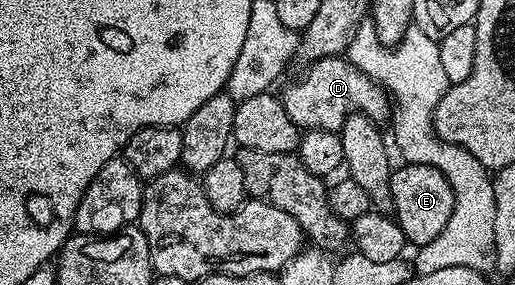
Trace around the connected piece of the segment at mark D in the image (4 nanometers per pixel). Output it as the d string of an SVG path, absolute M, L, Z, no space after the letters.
M344 56L324 57L312 62L309 69L294 85L289 85L283 92L285 110L297 128L336 129L341 130L343 123L352 113L362 113L371 120L381 123L390 116L391 98L381 86L370 77L363 75L359 67L355 67Z

